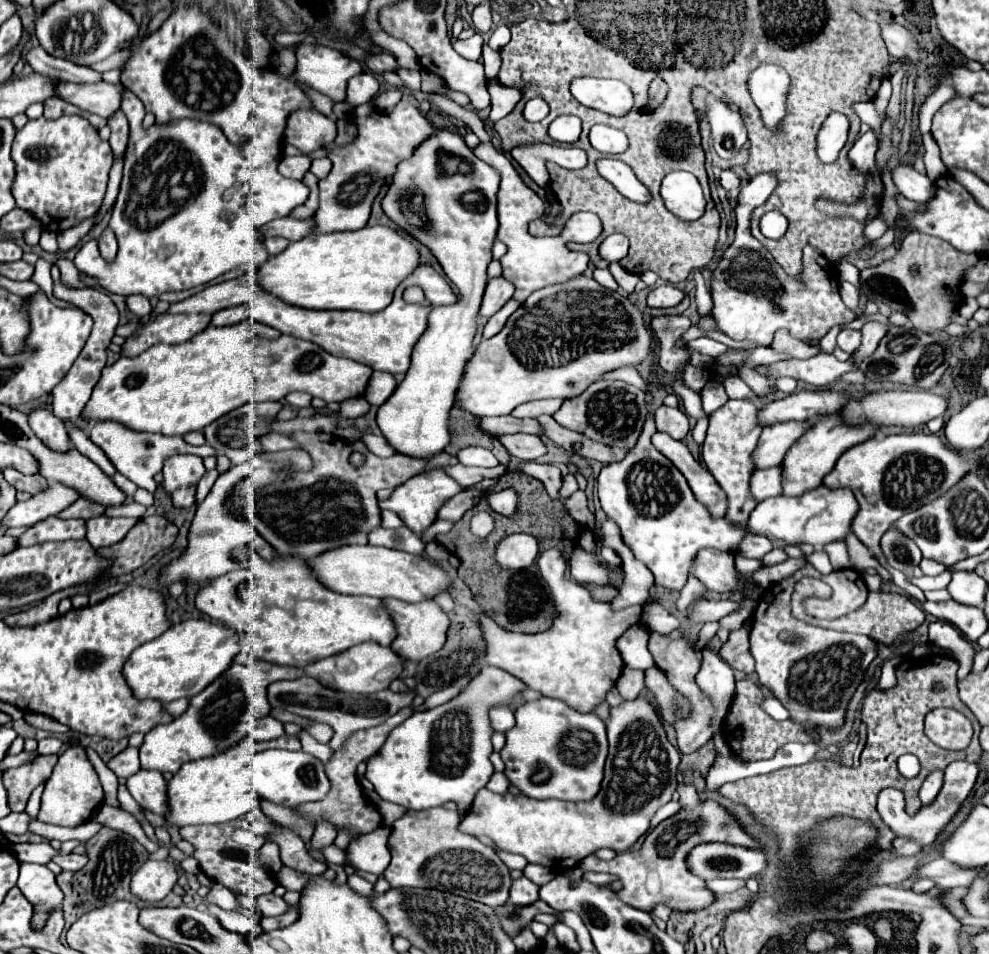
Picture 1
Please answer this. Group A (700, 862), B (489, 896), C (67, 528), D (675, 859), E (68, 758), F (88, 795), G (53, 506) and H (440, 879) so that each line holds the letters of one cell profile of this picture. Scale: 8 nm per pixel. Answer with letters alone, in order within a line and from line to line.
A
B H
C
D
E F
G

